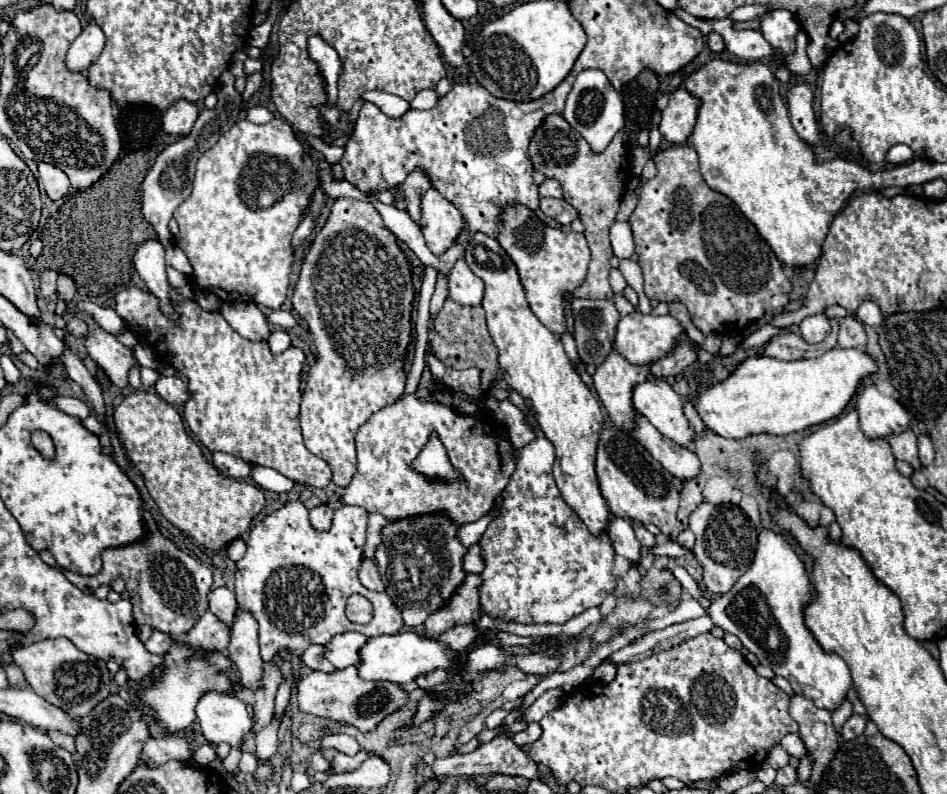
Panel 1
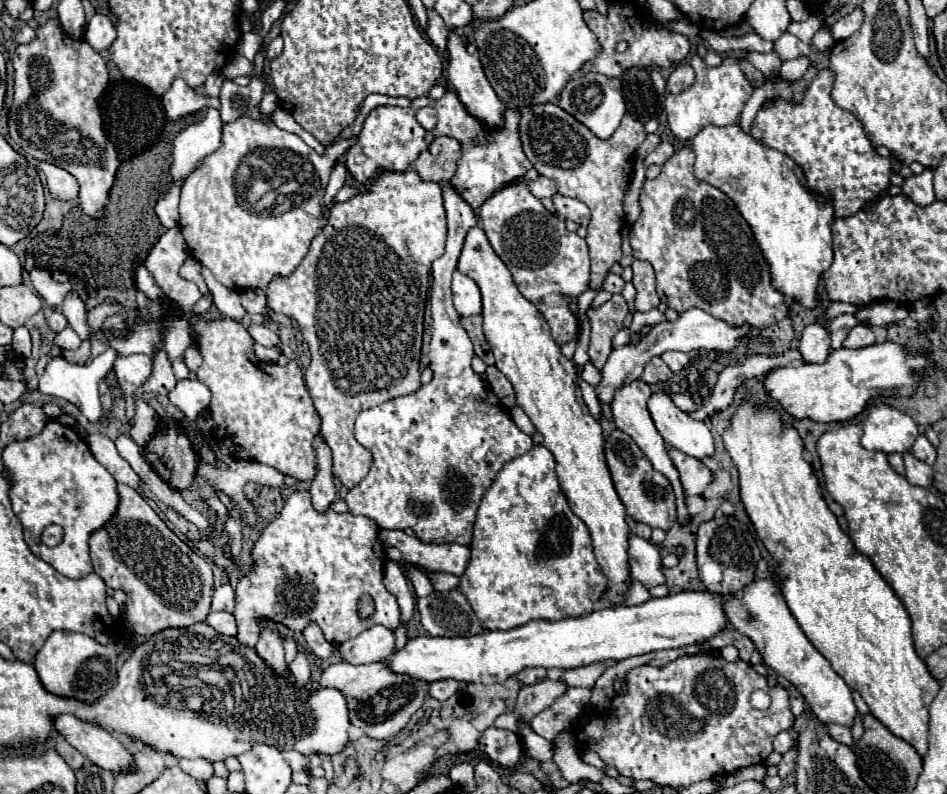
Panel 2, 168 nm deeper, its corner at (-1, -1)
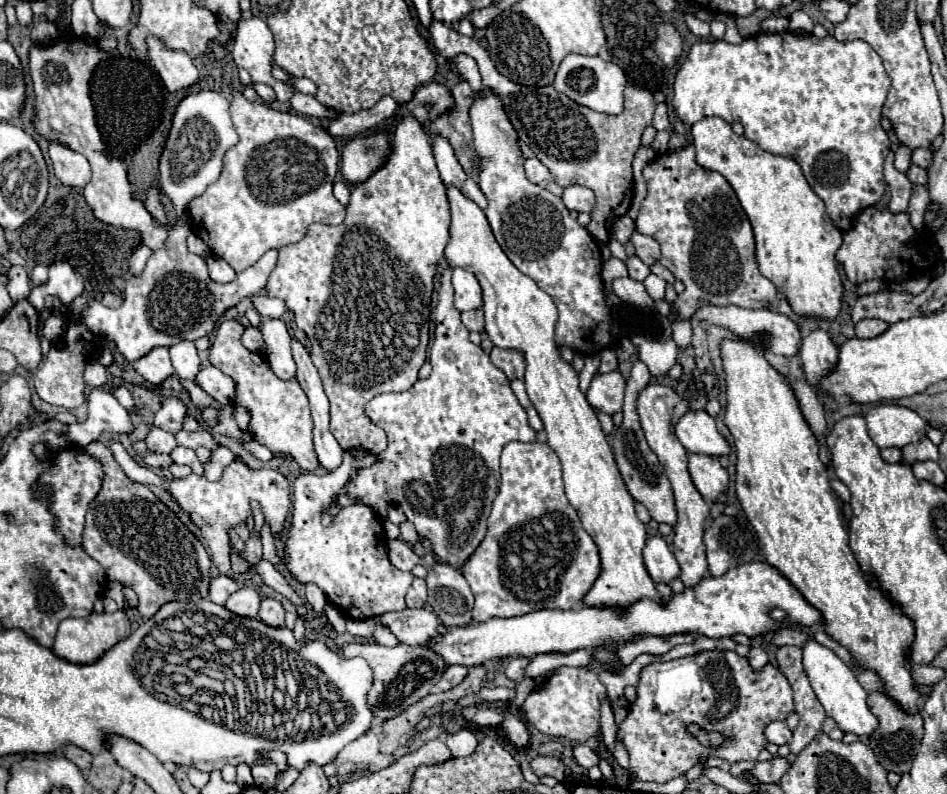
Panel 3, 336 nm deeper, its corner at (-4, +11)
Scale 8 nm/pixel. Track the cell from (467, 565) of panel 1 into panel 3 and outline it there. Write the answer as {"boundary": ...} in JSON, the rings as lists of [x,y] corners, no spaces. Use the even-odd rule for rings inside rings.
{"boundary":[[[403,522],[403,524],[401,524],[401,538],[403,538],[403,542],[407,542],[407,544],[411,544],[411,546],[415,546],[415,544],[421,542],[421,538],[419,538],[419,534],[415,532],[415,526],[413,526],[411,522]]]}

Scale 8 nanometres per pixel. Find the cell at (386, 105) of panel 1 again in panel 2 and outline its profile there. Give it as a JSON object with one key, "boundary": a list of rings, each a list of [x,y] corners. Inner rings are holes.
{"boundary":[[[242,116],[230,124],[224,126],[224,132],[222,132],[222,148],[220,152],[214,152],[212,156],[208,156],[208,160],[204,160],[204,164],[186,180],[186,184],[182,186],[182,192],[180,192],[180,230],[186,238],[186,244],[190,248],[190,254],[200,260],[212,274],[214,278],[224,284],[226,288],[230,290],[238,290],[238,288],[250,288],[250,286],[258,286],[262,290],[266,290],[268,282],[272,280],[272,276],[288,276],[300,262],[302,258],[306,256],[308,252],[308,246],[312,242],[314,236],[318,236],[322,232],[322,228],[326,226],[328,218],[324,216],[324,190],[326,190],[326,184],[330,180],[330,172],[332,172],[332,166],[336,164],[338,156],[342,156],[356,140],[354,138],[348,138],[348,140],[340,140],[336,144],[332,144],[330,148],[324,150],[324,154],[318,154],[314,148],[310,148],[300,136],[292,134],[292,132],[286,132],[282,128],[278,128],[272,120],[268,122],[262,122],[262,120],[252,120],[248,116]],[[256,150],[260,150],[260,156],[266,156],[270,160],[256,160]]]}

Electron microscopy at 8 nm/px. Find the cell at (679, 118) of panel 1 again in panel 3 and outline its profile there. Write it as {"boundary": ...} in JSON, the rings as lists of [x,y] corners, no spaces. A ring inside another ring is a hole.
{"boundary":[[[755,34],[741,44],[697,42],[673,84],[673,108],[683,124],[695,124],[703,116],[719,116],[727,122],[741,120],[745,136],[763,150],[795,158],[819,198],[823,198],[829,218],[839,230],[849,230],[853,216],[881,200],[885,192],[883,164],[890,152],[889,136],[881,128],[881,106],[891,80],[879,54],[863,40],[837,42],[833,36],[817,40],[813,34]]]}

